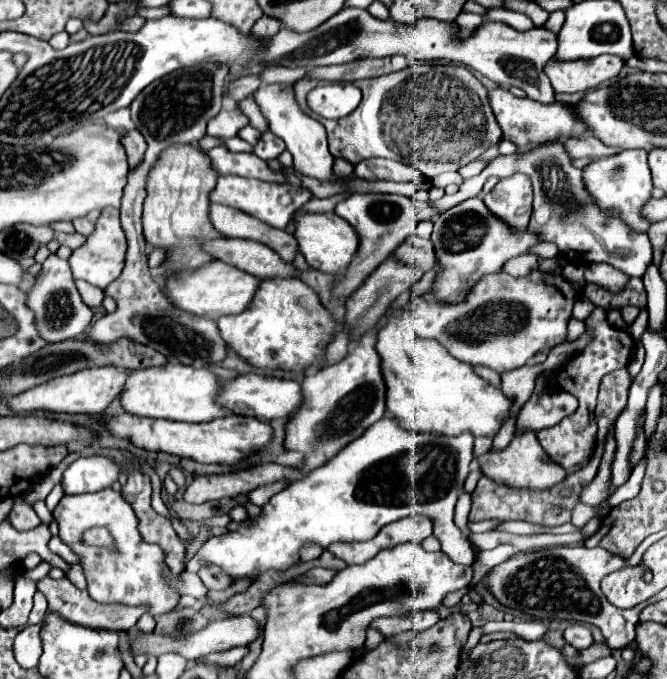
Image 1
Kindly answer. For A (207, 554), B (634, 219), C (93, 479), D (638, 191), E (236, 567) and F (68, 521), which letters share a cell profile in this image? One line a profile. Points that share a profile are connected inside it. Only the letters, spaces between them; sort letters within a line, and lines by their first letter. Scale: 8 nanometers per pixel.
A E
B D
C
F

